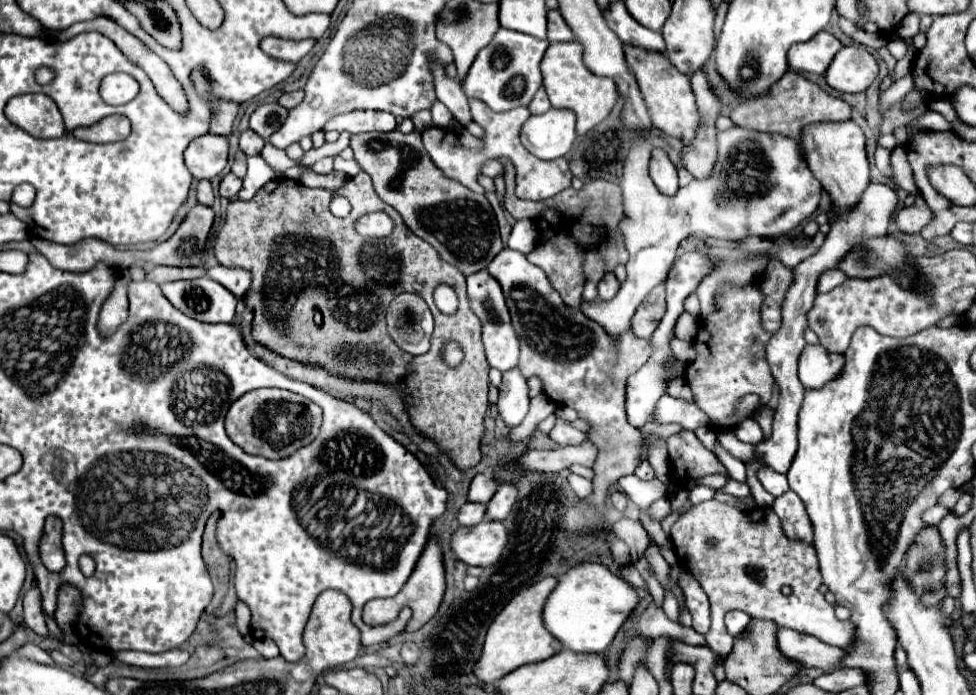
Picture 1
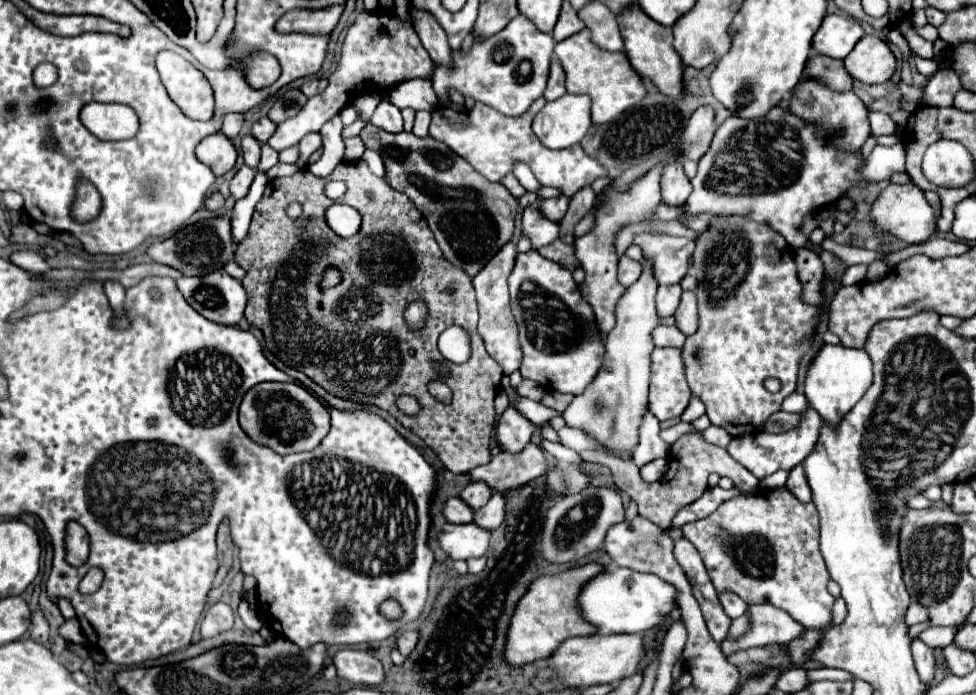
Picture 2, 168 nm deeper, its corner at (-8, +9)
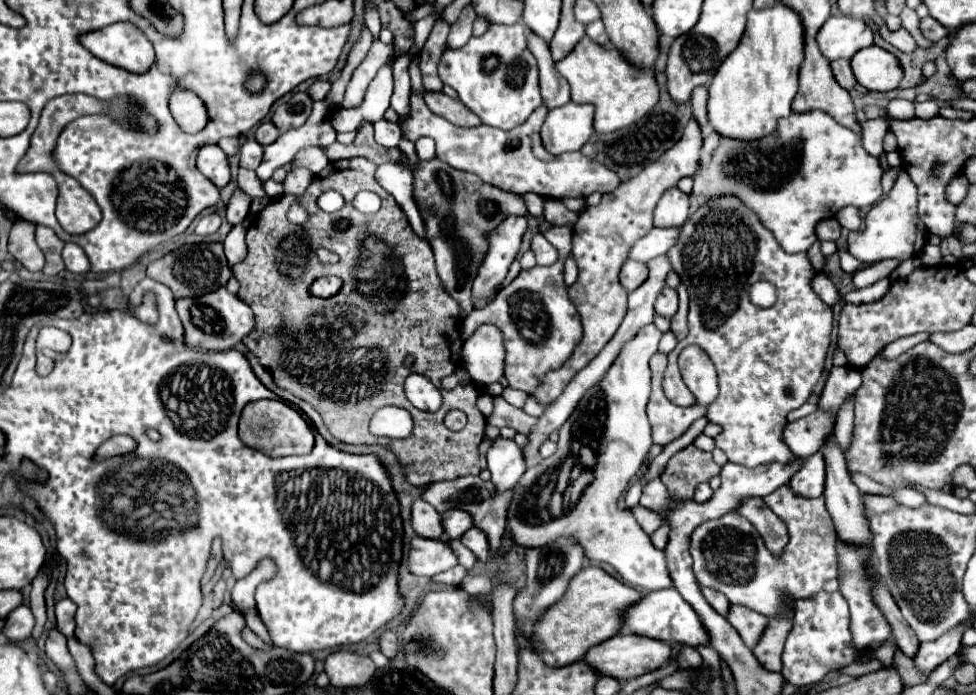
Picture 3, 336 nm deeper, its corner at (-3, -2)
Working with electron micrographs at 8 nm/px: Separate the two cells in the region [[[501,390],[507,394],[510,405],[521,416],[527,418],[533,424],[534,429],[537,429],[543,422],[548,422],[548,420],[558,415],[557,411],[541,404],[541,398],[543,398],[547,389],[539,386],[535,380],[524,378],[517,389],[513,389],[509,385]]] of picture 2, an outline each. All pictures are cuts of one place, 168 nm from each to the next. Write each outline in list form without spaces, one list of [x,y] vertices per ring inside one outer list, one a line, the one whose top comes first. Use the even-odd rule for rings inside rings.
[[[524,378],[522,382],[517,387],[518,394],[521,396],[525,396],[525,398],[531,398],[531,400],[535,400],[536,402],[541,402],[541,398],[543,398],[547,389],[545,387],[539,386],[535,382],[535,380],[529,380],[528,378]]]
[[[511,385],[505,386],[505,388],[501,390],[507,394],[510,405],[513,406],[521,416],[527,418],[527,420],[533,424],[534,429],[537,429],[543,422],[548,422],[548,420],[558,415],[557,411],[543,406],[541,402],[536,402],[535,400],[531,400],[531,398],[521,396],[521,394],[517,393],[518,390],[513,389]]]

